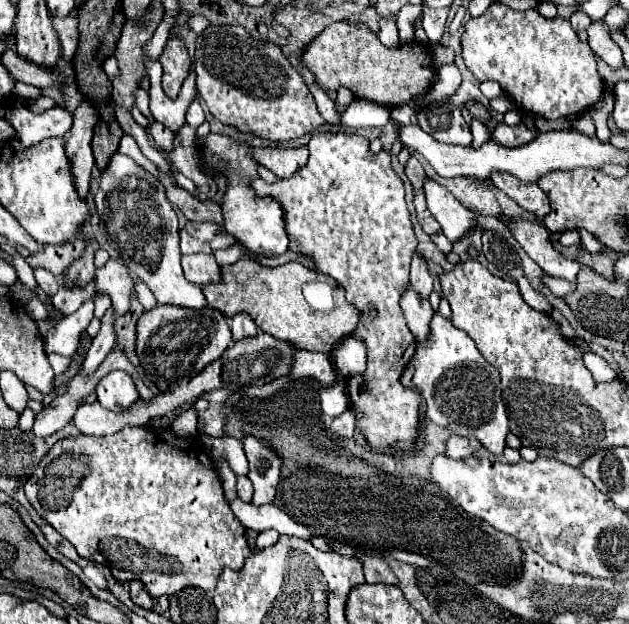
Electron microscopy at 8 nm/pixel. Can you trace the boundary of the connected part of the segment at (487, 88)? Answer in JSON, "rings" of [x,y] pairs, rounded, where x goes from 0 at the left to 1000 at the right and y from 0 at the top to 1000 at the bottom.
{"rings":[[[766,131],[766,135],[763,135],[763,144],[766,144],[766,151],[769,151],[776,160],[798,154],[798,141],[795,141],[792,131]]]}

